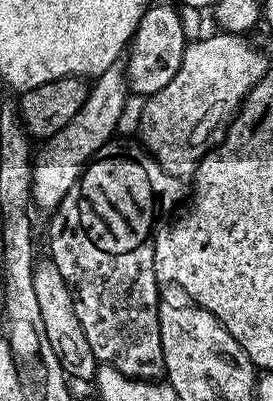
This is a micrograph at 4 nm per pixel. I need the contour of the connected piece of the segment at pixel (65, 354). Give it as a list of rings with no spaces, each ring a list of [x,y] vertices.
[[[50,257],[37,260],[32,276],[34,277],[34,293],[38,298],[38,309],[41,310],[42,321],[45,322],[46,337],[49,338],[54,353],[58,354],[65,374],[73,380],[88,380],[88,382],[93,380],[98,364],[93,350],[90,349],[90,343],[86,339],[86,333],[82,330],[82,323],[74,309],[74,297],[65,283],[65,278],[62,277],[62,273]]]

